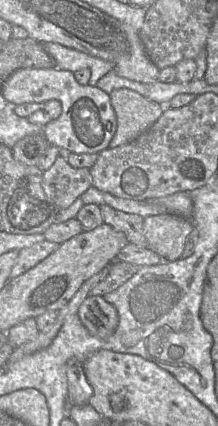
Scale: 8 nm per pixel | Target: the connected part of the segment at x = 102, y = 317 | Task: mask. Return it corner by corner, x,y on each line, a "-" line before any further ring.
89,295
80,305
77,314
88,332
101,339
111,336
119,323
116,308
103,296

